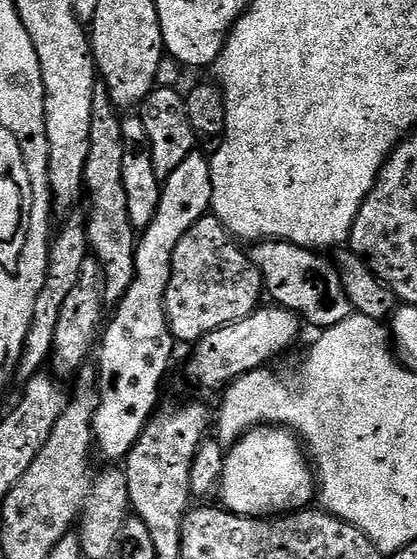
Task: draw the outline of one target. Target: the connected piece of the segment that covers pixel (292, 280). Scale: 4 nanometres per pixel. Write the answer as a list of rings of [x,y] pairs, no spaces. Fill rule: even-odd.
[[[258,240],[247,253],[264,280],[267,299],[293,312],[305,325],[313,324],[316,330],[333,328],[353,315],[350,298],[346,298],[346,290],[342,290],[342,280],[333,261],[324,257],[327,255],[291,244],[289,240]]]

